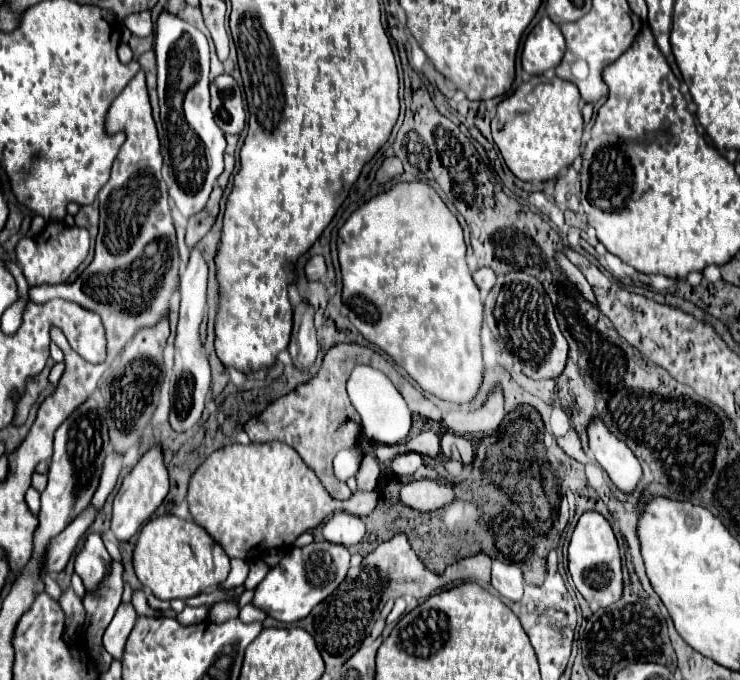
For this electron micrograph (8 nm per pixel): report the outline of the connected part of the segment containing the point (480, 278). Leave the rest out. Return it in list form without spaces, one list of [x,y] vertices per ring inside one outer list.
[[[479,268],[479,270],[473,272],[473,280],[479,286],[481,294],[485,296],[493,288],[493,284],[495,284],[495,274],[493,274],[491,268]]]

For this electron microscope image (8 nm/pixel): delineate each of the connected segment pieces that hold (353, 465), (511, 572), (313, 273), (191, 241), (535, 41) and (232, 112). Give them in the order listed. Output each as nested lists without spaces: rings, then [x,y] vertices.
[[[355,442],[355,446],[351,446],[351,448],[343,448],[335,456],[335,462],[333,462],[335,476],[343,482],[349,480],[351,476],[355,476],[361,468],[361,458],[363,458],[363,448],[359,442]]]
[[[493,560],[491,584],[493,584],[493,588],[501,596],[505,596],[509,600],[521,600],[523,588],[525,588],[523,572],[519,570],[519,566],[515,566],[515,564],[503,564],[499,560]]]
[[[313,256],[307,264],[305,264],[305,274],[309,280],[321,280],[327,274],[327,264],[323,256]]]
[[[215,190],[215,194],[211,194],[207,206],[201,212],[197,212],[195,216],[189,218],[187,236],[185,236],[185,242],[187,242],[189,248],[193,248],[213,226],[213,222],[217,218],[217,212],[219,212],[219,194],[221,194],[221,190]]]
[[[547,16],[529,32],[521,52],[521,66],[527,74],[543,74],[555,68],[565,54],[565,38]]]
[[[221,74],[211,82],[211,110],[217,126],[225,134],[241,134],[245,128],[245,108],[237,82]]]

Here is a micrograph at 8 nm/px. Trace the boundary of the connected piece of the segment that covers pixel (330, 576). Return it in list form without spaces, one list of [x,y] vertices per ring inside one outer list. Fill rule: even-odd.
[[[313,542],[305,548],[291,548],[281,562],[263,578],[263,582],[255,588],[251,604],[255,608],[261,608],[267,616],[279,620],[279,622],[297,622],[305,618],[313,606],[323,602],[331,592],[337,590],[337,586],[345,580],[349,570],[349,550],[339,544],[331,542]],[[307,560],[309,560],[309,572],[307,572]]]

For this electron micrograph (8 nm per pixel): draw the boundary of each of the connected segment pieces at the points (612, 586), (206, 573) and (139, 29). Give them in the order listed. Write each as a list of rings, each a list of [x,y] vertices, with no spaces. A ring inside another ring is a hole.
[[[585,512],[573,532],[569,542],[569,572],[581,596],[593,606],[609,606],[621,598],[623,580],[621,580],[621,558],[617,540],[611,524],[599,512]]]
[[[165,514],[147,522],[133,550],[135,574],[161,600],[187,600],[223,584],[231,570],[231,558],[211,534],[193,520],[181,522],[173,514]]]
[[[135,12],[123,18],[123,24],[135,34],[135,36],[149,36],[153,34],[153,22],[151,12]]]

